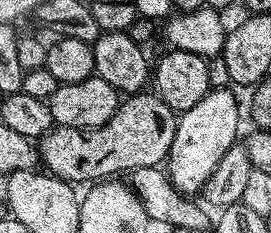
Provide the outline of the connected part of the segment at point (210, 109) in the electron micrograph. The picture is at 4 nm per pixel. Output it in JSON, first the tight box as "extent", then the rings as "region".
{"extent":[165,86,239,194],"region":[[[219,86],[197,102],[189,111],[182,113],[175,121],[173,146],[165,161],[165,171],[177,191],[184,194],[195,194],[203,187],[203,183],[213,174],[221,158],[236,147],[235,135],[239,132],[239,104],[231,92]]]}

